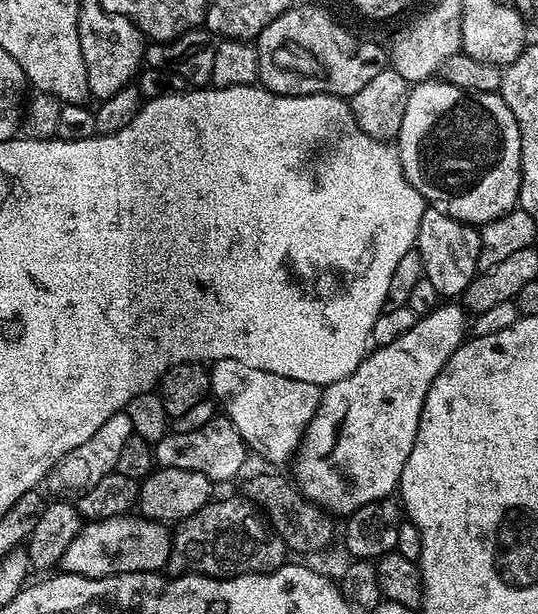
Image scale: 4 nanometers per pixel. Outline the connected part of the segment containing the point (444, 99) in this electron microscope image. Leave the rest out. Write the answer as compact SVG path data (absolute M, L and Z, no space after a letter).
M438 78L416 83L405 102L405 118L401 118L397 147L405 178L409 178L428 205L461 222L482 226L511 212L519 203L521 134L502 95L466 92Z

